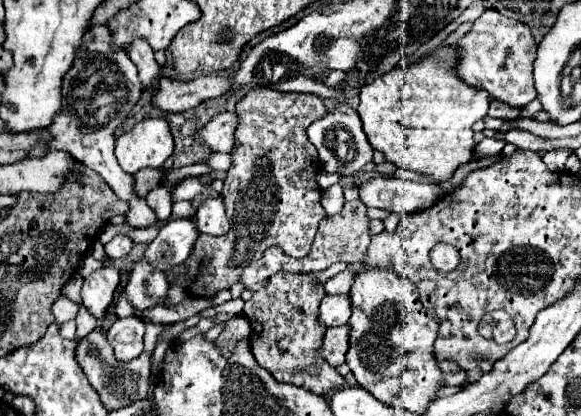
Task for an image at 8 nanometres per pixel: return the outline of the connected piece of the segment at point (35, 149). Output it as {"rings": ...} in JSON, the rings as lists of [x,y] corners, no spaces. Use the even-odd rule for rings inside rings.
{"rings":[[[102,24],[102,26],[90,28],[84,34],[84,48],[76,50],[74,64],[70,66],[70,70],[66,72],[66,76],[62,80],[62,108],[60,108],[60,114],[54,116],[54,122],[48,128],[42,128],[42,130],[48,130],[50,140],[48,142],[46,140],[36,142],[36,146],[32,146],[32,150],[28,150],[28,154],[24,158],[24,160],[44,158],[50,150],[64,150],[64,152],[72,154],[76,160],[80,160],[88,168],[96,170],[122,200],[130,202],[130,212],[126,214],[126,218],[128,218],[126,222],[130,226],[136,226],[136,228],[154,224],[156,222],[156,214],[144,200],[136,198],[136,194],[134,194],[134,178],[130,174],[126,174],[124,170],[120,170],[120,164],[116,162],[116,156],[114,156],[114,142],[116,142],[116,130],[128,118],[130,110],[138,104],[138,100],[142,96],[142,90],[144,90],[144,86],[138,80],[138,70],[136,70],[134,62],[128,58],[128,54],[122,48],[114,48],[112,46],[110,26]]]}

